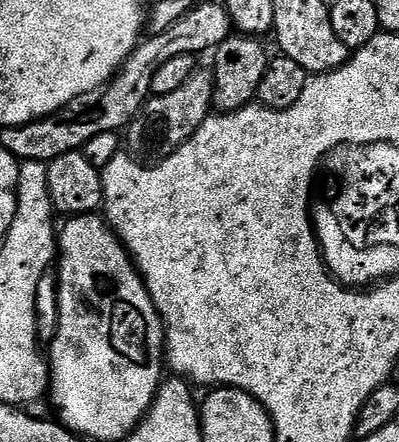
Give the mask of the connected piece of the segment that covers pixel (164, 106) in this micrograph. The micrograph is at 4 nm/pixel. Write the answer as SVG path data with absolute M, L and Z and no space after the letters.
M199 67L189 76L187 83L183 83L183 87L179 87L179 91L171 91L171 95L150 96L142 107L140 115L127 130L128 148L141 159L169 157L179 147L183 147L183 143L187 143L191 139L191 135L195 135L195 131L199 131L201 124L209 118L211 110L214 108L214 91L212 68Z

